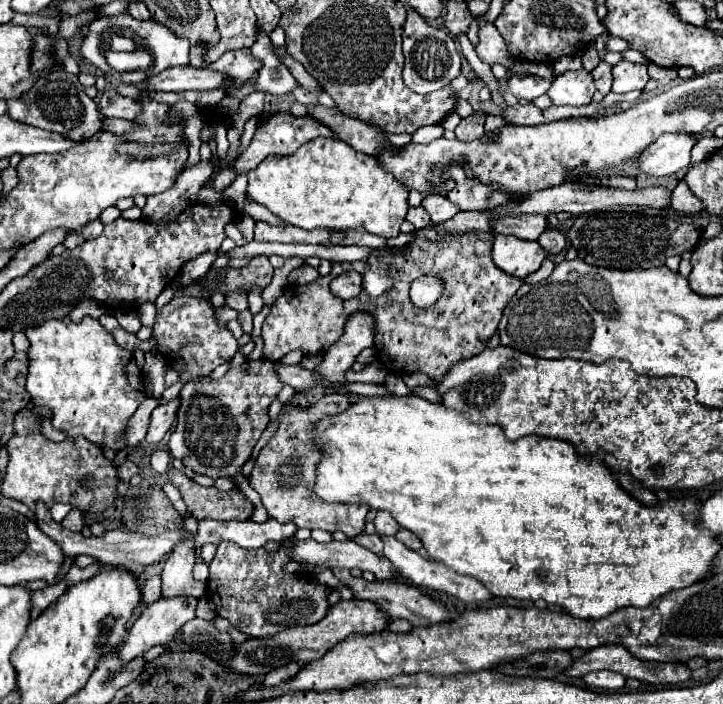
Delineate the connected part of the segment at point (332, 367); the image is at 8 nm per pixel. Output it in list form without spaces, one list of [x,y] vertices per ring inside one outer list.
[[[355,312],[349,316],[347,324],[345,324],[345,332],[343,336],[323,354],[323,362],[315,368],[315,372],[323,378],[323,380],[329,380],[329,382],[345,382],[343,374],[353,366],[355,362],[355,356],[365,350],[365,348],[371,348],[375,342],[375,318],[369,314],[369,312]]]

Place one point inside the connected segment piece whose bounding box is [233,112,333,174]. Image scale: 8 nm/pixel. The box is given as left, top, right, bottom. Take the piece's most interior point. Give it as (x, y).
(282, 133)

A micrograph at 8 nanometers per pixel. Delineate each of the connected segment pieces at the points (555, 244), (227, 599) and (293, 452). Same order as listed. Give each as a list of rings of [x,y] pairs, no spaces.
[[[547,228],[547,230],[537,238],[537,242],[543,246],[545,252],[549,252],[549,254],[553,254],[553,256],[559,254],[559,252],[567,246],[565,234],[559,232],[559,230],[555,230],[555,228]]]
[[[221,542],[217,546],[217,554],[215,554],[213,562],[209,564],[211,582],[207,582],[207,592],[209,592],[209,598],[217,606],[217,614],[221,618],[227,618],[233,624],[233,628],[237,628],[253,638],[267,638],[267,636],[275,636],[277,632],[291,628],[291,626],[309,626],[309,624],[319,622],[327,614],[327,608],[329,608],[329,604],[327,604],[329,588],[311,578],[305,580],[303,576],[285,574],[283,566],[287,564],[287,560],[289,560],[289,556],[287,556],[285,548],[281,548],[277,554],[271,556],[263,548],[245,550],[237,544]]]
[[[333,392],[325,398],[321,398],[311,410],[301,410],[299,406],[285,404],[279,416],[279,430],[277,434],[267,442],[267,446],[259,452],[255,458],[253,470],[249,474],[249,484],[251,488],[259,494],[267,514],[279,522],[291,522],[297,528],[321,528],[327,532],[345,532],[349,538],[355,538],[363,532],[365,526],[365,516],[369,512],[367,504],[327,504],[321,498],[315,496],[313,486],[315,486],[315,468],[317,462],[321,460],[319,450],[313,446],[311,428],[313,424],[327,416],[327,414],[339,414],[343,412],[351,400],[341,394]]]

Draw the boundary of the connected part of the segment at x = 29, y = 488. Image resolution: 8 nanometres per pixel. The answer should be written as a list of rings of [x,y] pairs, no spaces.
[[[21,410],[15,416],[15,434],[5,444],[9,452],[7,474],[3,480],[3,496],[21,500],[29,508],[35,508],[37,500],[43,500],[47,506],[55,502],[93,506],[91,512],[107,508],[115,500],[117,472],[115,466],[103,456],[103,450],[97,444],[87,440],[73,442],[51,442],[39,432],[37,416],[31,410]]]

